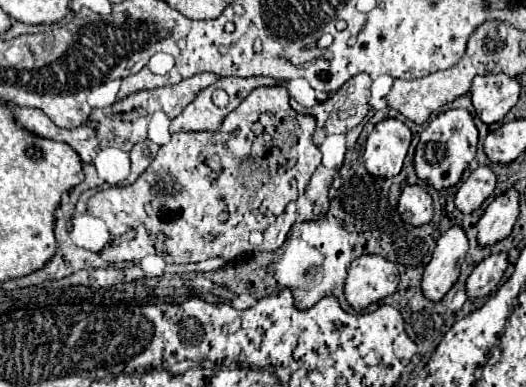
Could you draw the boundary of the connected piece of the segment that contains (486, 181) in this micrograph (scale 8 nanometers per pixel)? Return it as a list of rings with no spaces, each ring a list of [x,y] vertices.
[[[479,165],[459,187],[455,195],[455,207],[463,213],[475,211],[495,191],[495,185],[497,185],[497,177],[493,169],[487,165]]]

